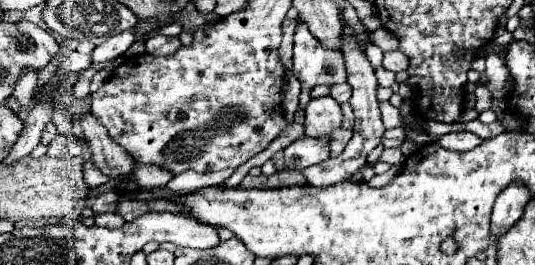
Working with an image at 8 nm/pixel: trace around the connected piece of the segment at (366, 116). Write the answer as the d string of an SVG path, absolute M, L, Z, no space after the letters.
M349 27L343 29L343 37L345 37L345 41L343 41L341 49L345 49L343 55L345 55L345 65L347 65L347 73L349 73L347 83L353 87L353 97L351 97L349 103L351 103L353 113L355 113L355 129L357 129L357 133L353 135L353 141L347 143L347 147L345 147L345 151L341 155L329 157L329 159L325 159L325 161L309 167L309 169L303 169L303 173L307 177L307 183L313 185L313 187L319 187L319 189L321 187L331 187L331 185L341 183L341 181L347 181L349 175L353 175L359 167L363 167L367 163L367 155L381 143L383 133L385 133L381 115L377 113L379 101L375 97L375 91L377 91L375 71L373 71L373 67L371 67L371 63L369 63L369 59L365 55L365 51L361 49L361 43L355 39L355 33Z

